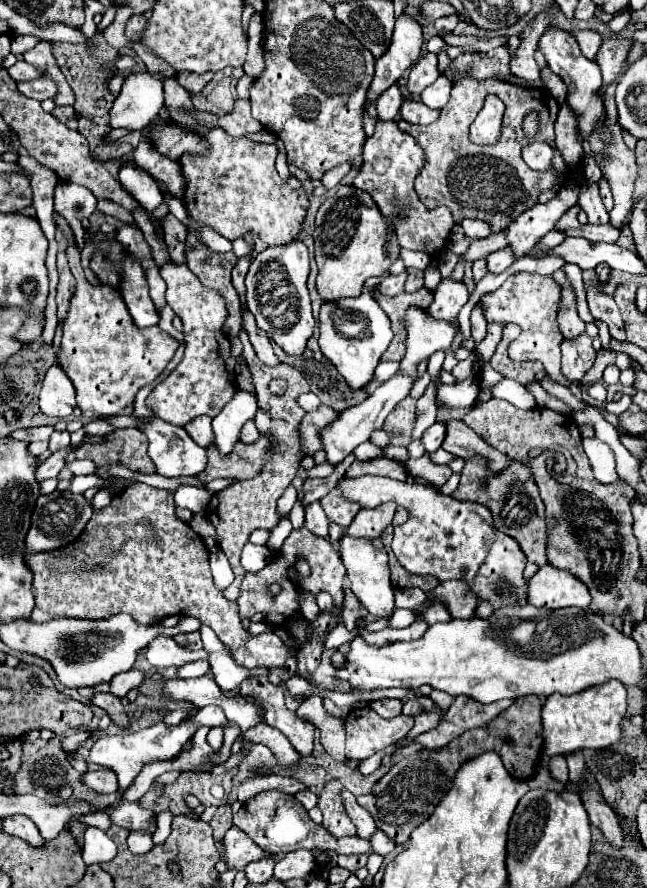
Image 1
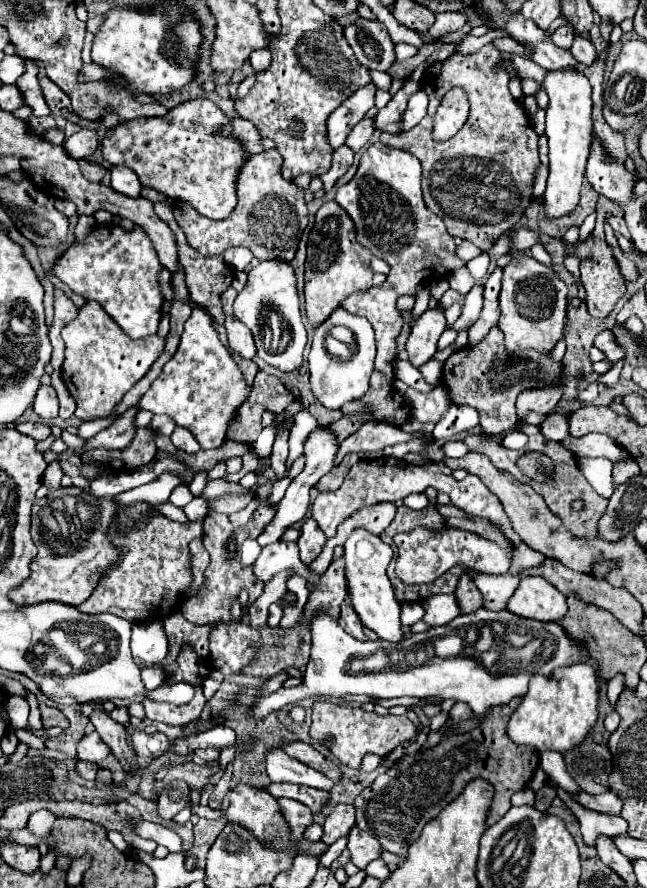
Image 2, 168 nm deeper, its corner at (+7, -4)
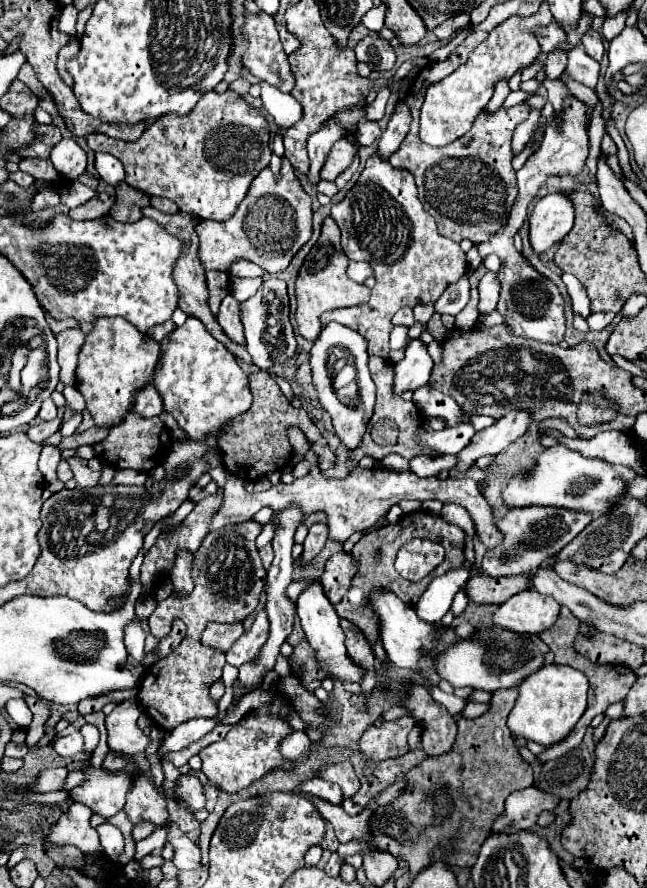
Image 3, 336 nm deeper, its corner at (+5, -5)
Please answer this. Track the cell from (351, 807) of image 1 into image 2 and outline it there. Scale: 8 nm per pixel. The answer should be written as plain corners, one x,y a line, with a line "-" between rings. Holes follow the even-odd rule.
353,825
351,831
349,831
347,849
351,851
351,863
357,865
359,869
365,869
365,865
367,865
369,861
377,859
379,853
381,853
379,841
377,841
373,835
361,831
357,825

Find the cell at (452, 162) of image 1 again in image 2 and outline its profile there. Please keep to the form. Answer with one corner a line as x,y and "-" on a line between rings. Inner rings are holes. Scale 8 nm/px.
485,45
473,55
451,55
441,63
433,63
421,79
421,89
429,95
427,117
405,133
397,133
397,135
381,133
379,137
385,145
405,149
421,161
425,205
445,221
449,235
469,239
481,251
489,251
505,231
509,231
513,225
521,221
527,207
533,203
531,177
535,177
535,169
539,169
541,165
539,153
537,153
539,137
529,123
529,115
525,107
511,97
505,81
505,71
495,69
495,61
499,59
501,59
501,53
493,45
-
455,85
459,85
467,93
467,99
471,103
469,119
451,141
435,141
431,137
431,125
433,125
435,109
439,105
439,97
443,97
443,93
447,93
447,89
453,89

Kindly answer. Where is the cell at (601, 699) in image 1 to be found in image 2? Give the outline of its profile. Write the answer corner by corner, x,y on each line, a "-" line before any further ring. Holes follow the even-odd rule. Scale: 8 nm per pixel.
589,663
557,669
555,679
535,675
529,683
529,691
521,705
515,709
509,721
509,737
515,743
531,745
539,753
543,751
567,751
585,741
599,719
599,677
597,669

